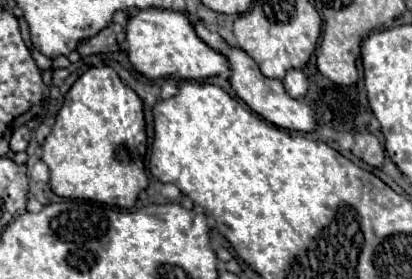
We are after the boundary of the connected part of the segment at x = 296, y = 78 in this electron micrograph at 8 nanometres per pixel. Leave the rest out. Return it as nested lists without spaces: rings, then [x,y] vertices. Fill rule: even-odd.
[[[298,69],[288,71],[286,77],[284,77],[284,89],[286,89],[286,93],[288,93],[290,97],[294,97],[294,99],[304,97],[306,91],[308,91],[308,83],[306,83],[304,73],[298,71]]]

